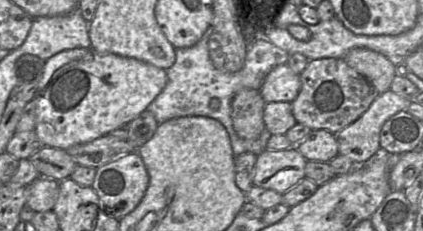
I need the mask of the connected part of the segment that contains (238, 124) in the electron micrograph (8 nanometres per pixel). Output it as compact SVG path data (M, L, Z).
M250 88L239 90L231 102L233 128L241 139L254 140L265 127L265 101L260 91Z

